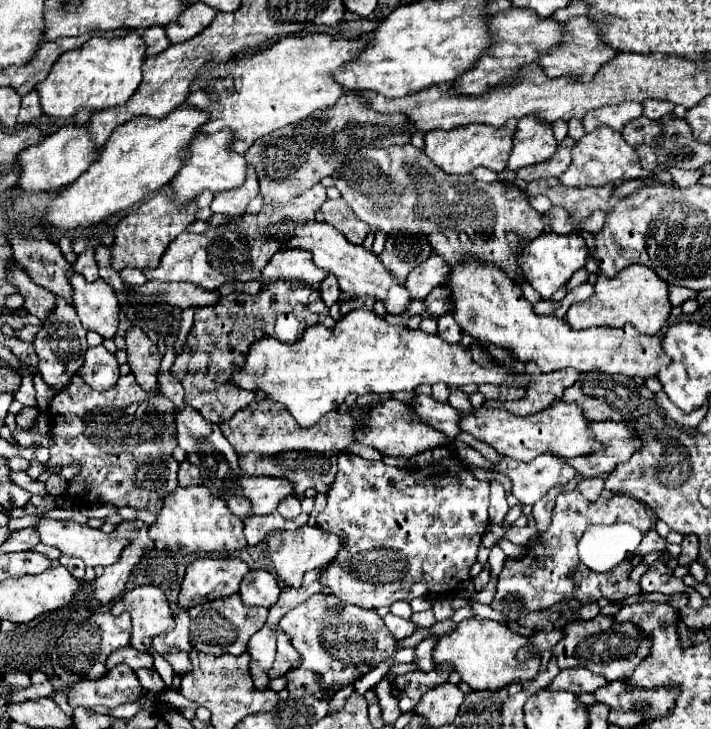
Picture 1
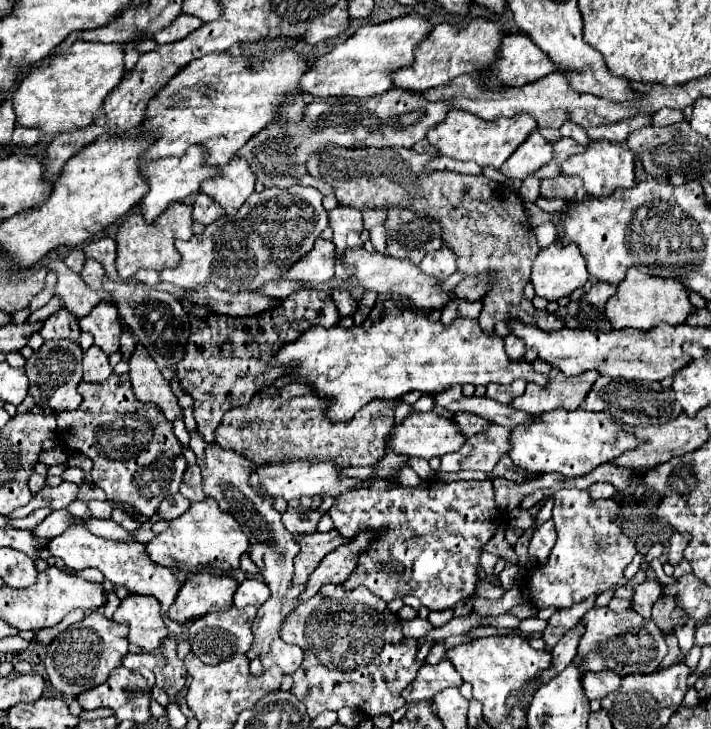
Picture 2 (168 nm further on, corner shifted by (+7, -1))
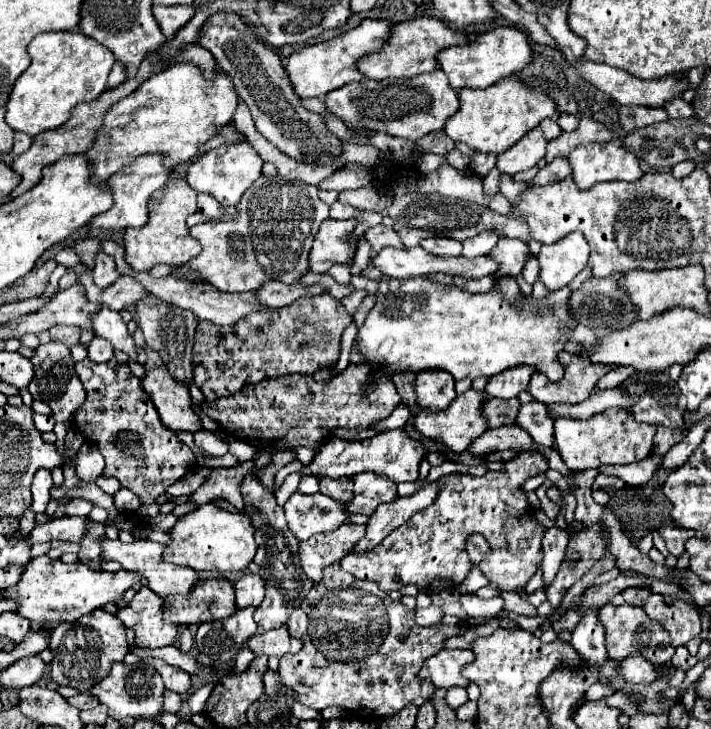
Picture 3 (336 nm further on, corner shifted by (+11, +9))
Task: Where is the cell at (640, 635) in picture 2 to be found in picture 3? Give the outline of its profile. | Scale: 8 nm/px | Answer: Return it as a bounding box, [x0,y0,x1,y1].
[598,602,672,666]

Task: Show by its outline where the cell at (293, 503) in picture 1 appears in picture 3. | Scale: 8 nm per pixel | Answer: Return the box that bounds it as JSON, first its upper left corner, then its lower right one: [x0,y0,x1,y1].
[284,492,348,540]

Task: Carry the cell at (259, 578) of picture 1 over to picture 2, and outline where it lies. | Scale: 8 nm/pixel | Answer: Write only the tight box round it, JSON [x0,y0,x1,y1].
[234,578,270,608]

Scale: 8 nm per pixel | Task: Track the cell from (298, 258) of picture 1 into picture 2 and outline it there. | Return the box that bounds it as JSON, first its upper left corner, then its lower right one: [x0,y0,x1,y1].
[284,238,336,284]

